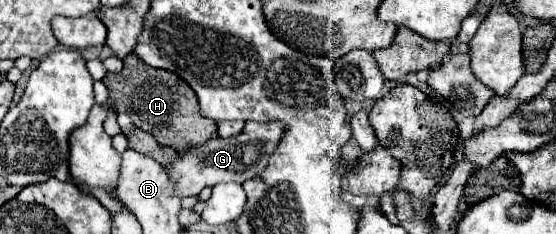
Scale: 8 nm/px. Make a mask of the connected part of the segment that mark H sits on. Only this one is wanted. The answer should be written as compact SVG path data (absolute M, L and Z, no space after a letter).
M129 53L123 59L123 71L119 75L107 73L103 77L105 87L109 89L109 99L117 113L127 113L131 121L151 133L157 143L169 145L173 149L185 149L189 145L203 145L209 139L235 137L243 129L243 121L211 121L199 113L199 103L193 89L175 73L153 69L145 65L135 53Z

